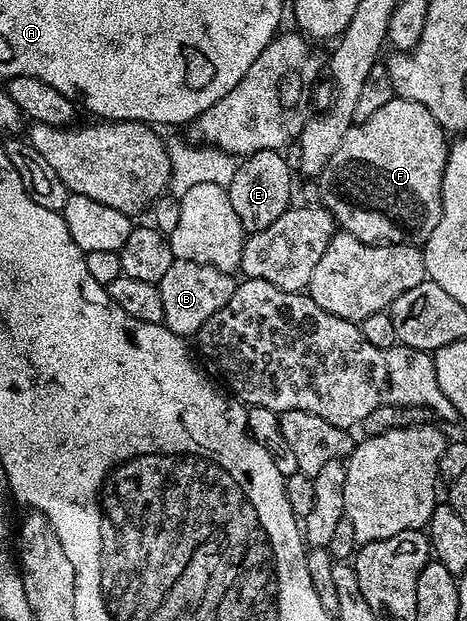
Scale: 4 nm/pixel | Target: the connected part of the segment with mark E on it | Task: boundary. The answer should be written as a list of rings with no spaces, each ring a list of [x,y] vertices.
[[[259,150],[255,154],[244,157],[235,170],[235,178],[231,178],[228,187],[231,206],[235,206],[235,214],[239,214],[239,222],[245,227],[246,233],[252,234],[259,230],[267,230],[267,226],[271,226],[275,218],[282,216],[291,207],[292,200],[289,199],[293,196],[294,169],[291,164],[291,169],[289,169],[288,162],[281,156],[284,155],[277,150]]]

